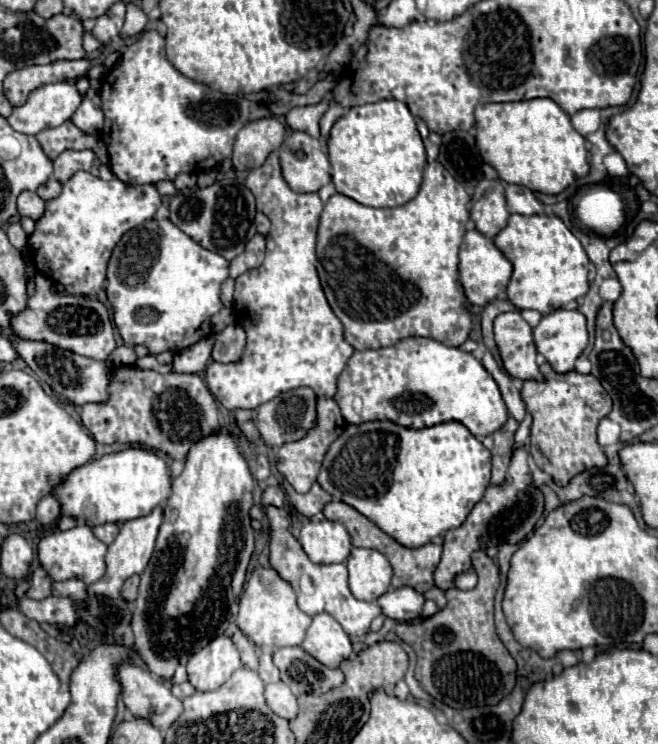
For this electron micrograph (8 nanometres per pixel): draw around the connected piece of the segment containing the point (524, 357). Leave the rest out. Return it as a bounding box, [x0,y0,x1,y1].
[494,310,544,382]

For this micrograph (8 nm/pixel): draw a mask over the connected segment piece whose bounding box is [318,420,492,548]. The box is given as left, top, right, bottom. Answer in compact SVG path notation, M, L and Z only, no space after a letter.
M380 420L348 424L340 438L332 442L318 474L318 484L326 492L332 490L332 494L336 494L336 486L328 486L328 458L336 458L336 454L340 454L340 446L344 446L348 438L356 438L356 434L396 434L396 466L392 466L392 486L388 486L388 494L384 494L384 498L356 498L356 494L340 490L340 502L356 508L406 548L420 548L434 536L458 528L474 504L480 502L490 484L490 452L464 424L444 422L414 430L398 426L390 420Z

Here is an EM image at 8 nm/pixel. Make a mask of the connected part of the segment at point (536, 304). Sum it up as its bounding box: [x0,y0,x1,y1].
[494,214,590,314]

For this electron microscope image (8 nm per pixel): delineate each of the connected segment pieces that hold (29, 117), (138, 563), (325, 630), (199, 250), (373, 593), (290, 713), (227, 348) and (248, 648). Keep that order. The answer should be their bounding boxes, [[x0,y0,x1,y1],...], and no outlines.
[[8,82,82,134],[88,506,164,598],[300,612,352,668],[108,220,230,354],[346,548,392,600],[266,682,298,720],[212,326,246,362],[232,634,258,668]]

